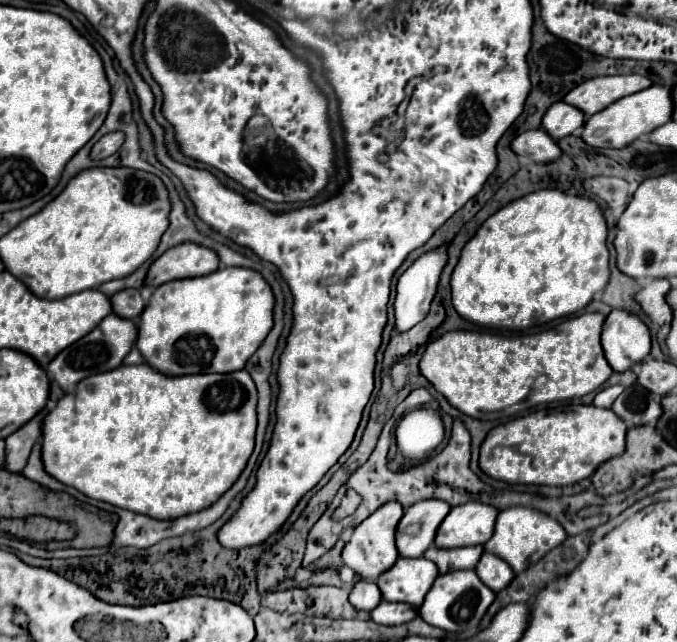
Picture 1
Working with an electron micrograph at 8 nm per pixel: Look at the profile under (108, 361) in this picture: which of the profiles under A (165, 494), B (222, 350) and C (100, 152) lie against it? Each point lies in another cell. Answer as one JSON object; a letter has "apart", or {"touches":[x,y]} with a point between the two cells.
{"A":{"touches":[95,374]},"B":{"touches":[137,333]},"C":"apart"}

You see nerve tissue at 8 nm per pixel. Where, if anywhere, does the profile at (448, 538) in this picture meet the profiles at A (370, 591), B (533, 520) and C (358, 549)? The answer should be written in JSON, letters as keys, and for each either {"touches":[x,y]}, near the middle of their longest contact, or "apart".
{"A":"apart","B":{"touches":[493,529]},"C":"apart"}

